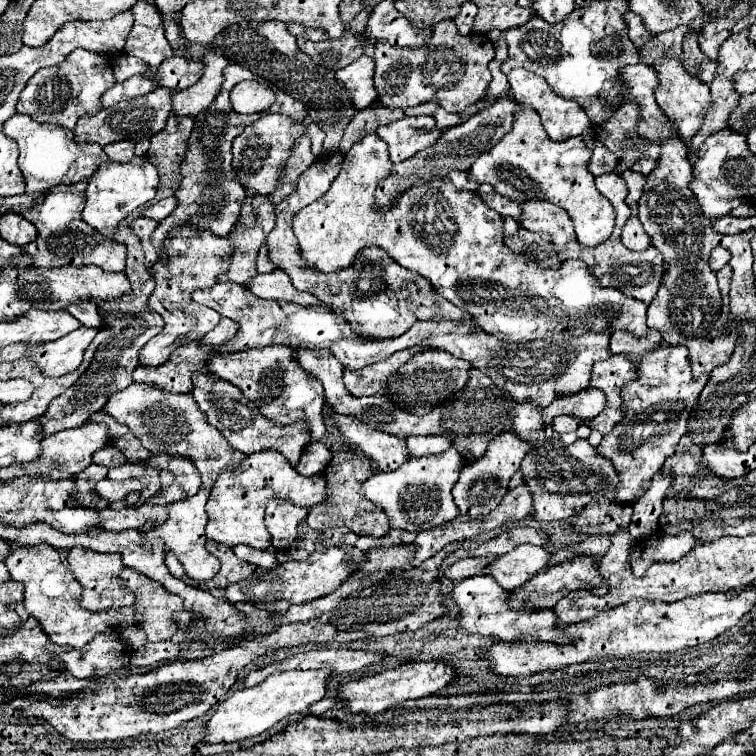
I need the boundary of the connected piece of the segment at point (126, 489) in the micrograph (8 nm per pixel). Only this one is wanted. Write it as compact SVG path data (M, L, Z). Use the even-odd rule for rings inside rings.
M102 479L96 489L98 489L100 497L104 497L106 501L120 501L120 499L124 499L128 493L142 491L144 487L146 487L146 481L142 481L142 479L128 479L128 481Z

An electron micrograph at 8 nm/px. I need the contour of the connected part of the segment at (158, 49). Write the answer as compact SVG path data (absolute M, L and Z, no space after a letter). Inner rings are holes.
M136 3L132 7L134 27L126 39L126 53L144 59L152 69L156 69L162 59L174 55L168 39L164 37L162 15L152 3Z

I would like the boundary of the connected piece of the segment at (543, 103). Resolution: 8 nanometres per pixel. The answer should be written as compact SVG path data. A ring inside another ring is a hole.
M516 69L516 71L508 73L508 81L510 81L512 97L518 103L524 103L524 105L532 107L540 115L540 119L544 123L544 129L546 129L546 133L552 141L564 141L568 137L582 135L590 127L586 111L576 101L562 99L560 95L556 95L540 75L534 75L532 71L526 71L526 69Z

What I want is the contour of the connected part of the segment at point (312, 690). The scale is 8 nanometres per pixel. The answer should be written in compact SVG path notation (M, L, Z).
M326 667L322 669L308 669L308 671L284 671L284 673L274 673L266 681L262 681L256 687L250 689L240 689L232 693L230 699L222 701L208 721L208 743L232 743L232 741L242 741L246 737L260 735L268 729L272 729L278 721L284 717L296 713L296 715L306 715L308 707L312 703L318 703L326 695L326 687L332 679L332 671Z

